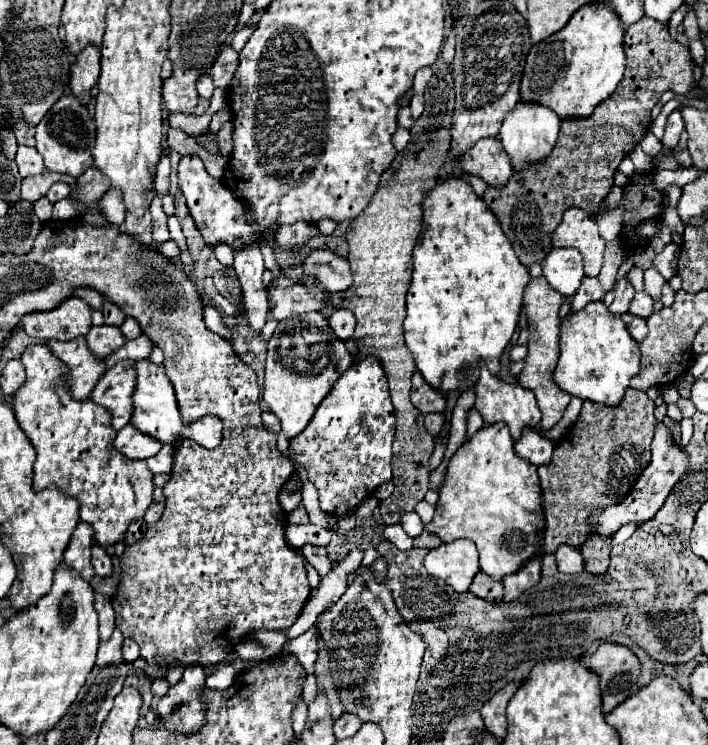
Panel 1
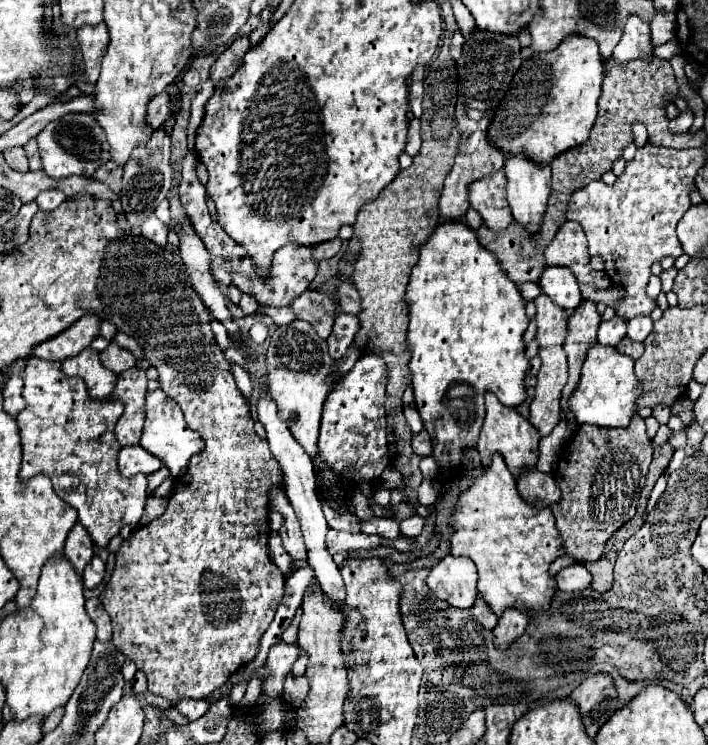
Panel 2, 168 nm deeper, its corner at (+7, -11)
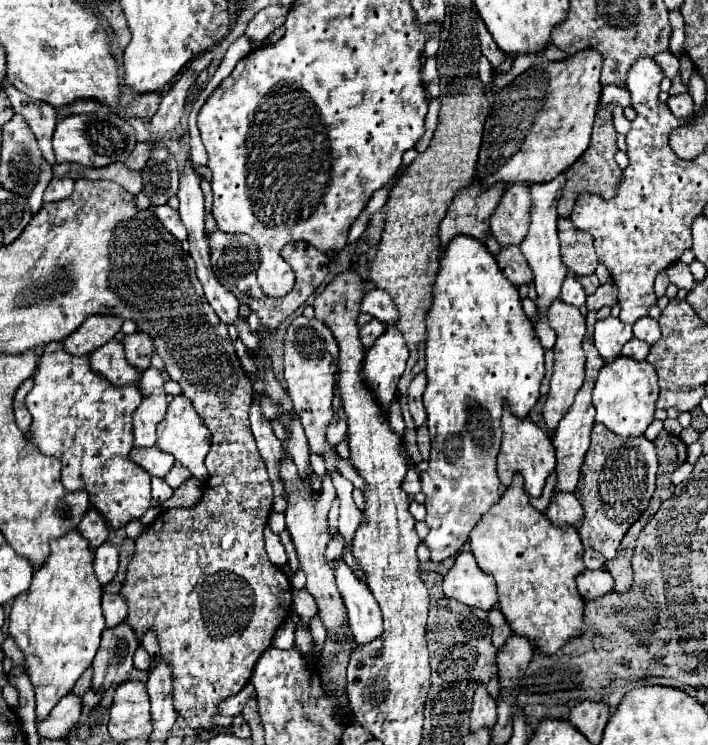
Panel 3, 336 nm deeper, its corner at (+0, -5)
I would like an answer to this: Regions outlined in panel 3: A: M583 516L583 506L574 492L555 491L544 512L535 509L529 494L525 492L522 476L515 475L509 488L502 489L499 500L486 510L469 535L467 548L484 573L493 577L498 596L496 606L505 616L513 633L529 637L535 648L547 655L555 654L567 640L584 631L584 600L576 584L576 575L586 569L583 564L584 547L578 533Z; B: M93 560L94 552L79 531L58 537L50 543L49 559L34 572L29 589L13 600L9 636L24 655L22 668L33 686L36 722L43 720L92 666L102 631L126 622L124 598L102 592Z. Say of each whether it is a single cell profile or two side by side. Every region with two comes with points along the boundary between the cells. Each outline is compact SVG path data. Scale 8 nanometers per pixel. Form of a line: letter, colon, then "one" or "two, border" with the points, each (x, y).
A: two, border (544, 512), (559, 527), (569, 526), (577, 530)
B: two, border (104, 593), (101, 596), (100, 603), (106, 627)

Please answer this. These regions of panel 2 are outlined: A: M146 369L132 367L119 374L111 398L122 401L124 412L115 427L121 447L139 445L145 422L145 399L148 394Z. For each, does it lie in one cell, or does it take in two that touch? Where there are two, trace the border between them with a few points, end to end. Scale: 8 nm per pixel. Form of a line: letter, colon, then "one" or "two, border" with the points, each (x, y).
A: one

